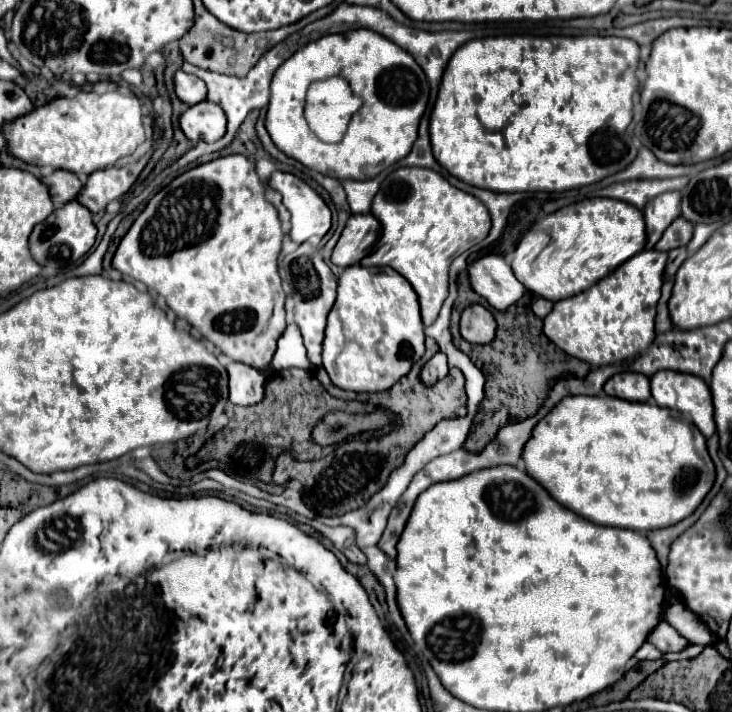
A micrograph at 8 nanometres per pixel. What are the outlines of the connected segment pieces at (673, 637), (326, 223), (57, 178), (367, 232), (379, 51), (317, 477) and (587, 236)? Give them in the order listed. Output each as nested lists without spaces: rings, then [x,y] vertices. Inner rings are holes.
[[[659,621],[655,629],[649,633],[647,641],[655,645],[661,653],[667,651],[681,651],[687,645],[687,639],[683,639],[667,621]]]
[[[275,171],[269,177],[269,187],[279,191],[283,205],[291,213],[289,237],[301,245],[313,235],[323,237],[331,227],[331,211],[325,201],[299,177]]]
[[[63,169],[53,171],[53,173],[49,173],[49,175],[43,175],[43,177],[41,177],[41,183],[49,189],[49,195],[51,195],[53,203],[55,203],[57,207],[61,207],[61,205],[65,205],[67,201],[75,199],[75,197],[79,195],[81,187],[83,187],[83,183],[77,179],[75,173],[63,171]]]
[[[371,213],[351,215],[333,249],[331,261],[339,267],[357,265],[381,235],[381,225]]]
[[[347,31],[345,35],[323,35],[321,39],[317,39],[317,43],[305,45],[301,51],[297,51],[297,55],[293,55],[293,59],[285,61],[275,71],[271,81],[269,107],[265,115],[265,129],[269,131],[279,151],[283,151],[287,157],[303,163],[313,171],[319,171],[333,179],[373,179],[383,169],[403,159],[411,151],[411,145],[417,139],[419,119],[427,107],[427,99],[429,99],[429,85],[421,67],[409,53],[401,51],[401,47],[397,47],[395,43],[389,43],[389,39],[385,39],[383,35],[377,35],[375,31]],[[329,77],[343,77],[349,83],[353,95],[361,97],[363,101],[359,111],[353,113],[339,143],[321,141],[309,129],[307,119],[303,115],[303,101],[307,97],[311,83]]]
[[[425,339],[425,355],[421,357],[421,361],[417,361],[413,365],[413,369],[399,381],[393,385],[393,389],[389,391],[381,391],[381,393],[351,393],[351,391],[341,391],[339,387],[335,387],[331,383],[331,379],[327,377],[327,373],[319,367],[317,369],[317,377],[323,383],[323,387],[327,389],[329,395],[337,397],[337,399],[355,399],[355,401],[363,401],[363,403],[373,403],[377,407],[385,407],[389,409],[395,419],[397,425],[393,427],[393,431],[381,439],[377,439],[377,445],[373,445],[373,449],[365,449],[365,443],[343,443],[339,445],[333,453],[329,453],[327,457],[319,459],[319,461],[309,461],[309,463],[301,463],[297,459],[293,459],[293,455],[289,451],[283,451],[277,457],[277,465],[275,465],[275,473],[273,473],[273,483],[275,485],[285,485],[291,479],[297,479],[303,487],[305,487],[305,505],[309,509],[313,509],[317,515],[345,515],[353,509],[363,507],[389,479],[391,471],[397,469],[405,455],[409,453],[409,449],[429,431],[433,429],[441,419],[451,419],[451,417],[461,417],[467,413],[465,407],[465,389],[463,383],[455,383],[455,399],[441,399],[443,391],[437,387],[423,387],[419,383],[419,371],[425,365],[425,361],[429,357],[433,357],[439,347],[435,345],[433,339]]]
[[[585,199],[579,203],[573,203],[569,207],[563,207],[543,219],[539,219],[519,241],[517,249],[513,251],[511,269],[515,277],[535,295],[545,297],[549,301],[561,301],[567,297],[573,297],[591,285],[595,285],[599,279],[609,275],[613,269],[617,269],[623,261],[627,261],[633,253],[639,253],[645,247],[645,221],[641,211],[635,207],[629,207],[629,203],[617,203],[617,199]]]

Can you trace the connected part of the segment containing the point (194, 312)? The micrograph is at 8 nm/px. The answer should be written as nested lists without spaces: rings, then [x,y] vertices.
[[[227,155],[227,157],[219,157],[213,159],[205,165],[193,167],[189,171],[185,171],[183,175],[175,177],[167,187],[163,187],[149,203],[147,207],[141,211],[141,215],[135,219],[135,223],[131,225],[131,229],[125,233],[125,237],[121,239],[115,255],[113,255],[113,267],[123,273],[125,277],[131,277],[135,281],[141,281],[147,285],[147,289],[157,291],[161,297],[165,297],[169,309],[179,317],[185,319],[191,327],[195,327],[207,341],[211,341],[215,347],[221,349],[223,355],[231,357],[233,361],[241,361],[247,363],[251,367],[257,367],[259,371],[265,373],[273,373],[271,371],[271,359],[275,355],[277,349],[277,339],[281,337],[281,333],[285,331],[285,291],[281,287],[281,277],[277,273],[277,259],[281,253],[281,241],[283,241],[283,231],[281,231],[281,223],[277,217],[277,211],[271,203],[265,201],[265,187],[261,183],[261,179],[255,173],[253,163],[245,157],[245,155]]]

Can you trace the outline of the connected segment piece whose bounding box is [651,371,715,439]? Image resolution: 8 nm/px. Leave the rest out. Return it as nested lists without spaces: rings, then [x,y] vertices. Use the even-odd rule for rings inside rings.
[[[659,371],[657,375],[651,377],[651,393],[657,405],[687,413],[693,425],[707,439],[715,433],[713,401],[705,381],[685,373]]]

